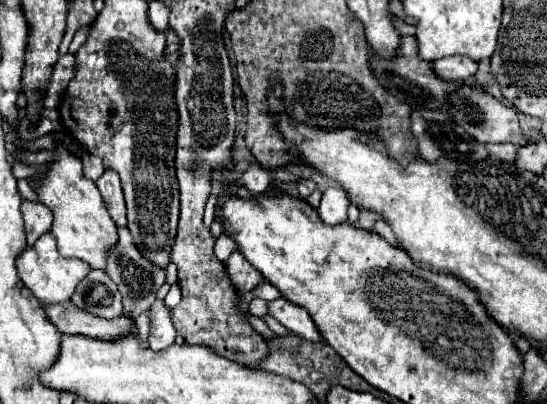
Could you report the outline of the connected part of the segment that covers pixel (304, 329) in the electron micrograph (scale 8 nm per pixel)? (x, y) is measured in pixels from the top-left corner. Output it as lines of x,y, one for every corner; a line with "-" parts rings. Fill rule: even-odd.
285,298
273,300
273,302
269,302
269,314
275,320
279,320
283,326
287,326
289,330
299,334
301,338
309,338
309,342
321,342
321,334
319,334
315,322
307,314
307,310
299,308
297,304
291,304

